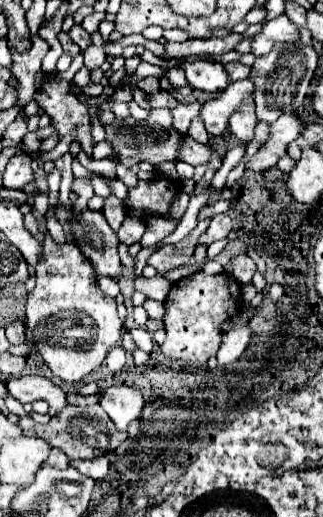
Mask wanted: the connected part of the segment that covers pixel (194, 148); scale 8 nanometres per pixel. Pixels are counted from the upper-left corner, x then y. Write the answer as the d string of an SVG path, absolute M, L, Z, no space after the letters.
M183 135L183 141L181 141L181 147L179 147L179 153L177 153L177 159L179 161L185 161L193 167L197 165L203 165L209 161L209 153L211 153L211 147L209 145L199 145L193 137L189 135Z

